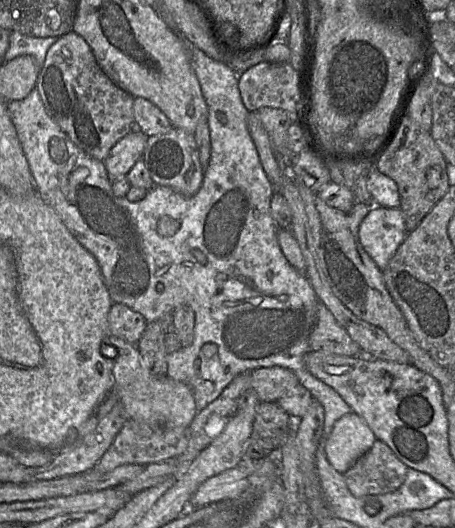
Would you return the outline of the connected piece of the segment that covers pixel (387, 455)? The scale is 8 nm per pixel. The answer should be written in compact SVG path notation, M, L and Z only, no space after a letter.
M376 439L372 447L359 457L343 475L352 495L365 497L397 490L405 481L407 469L406 465L396 457L386 443Z

